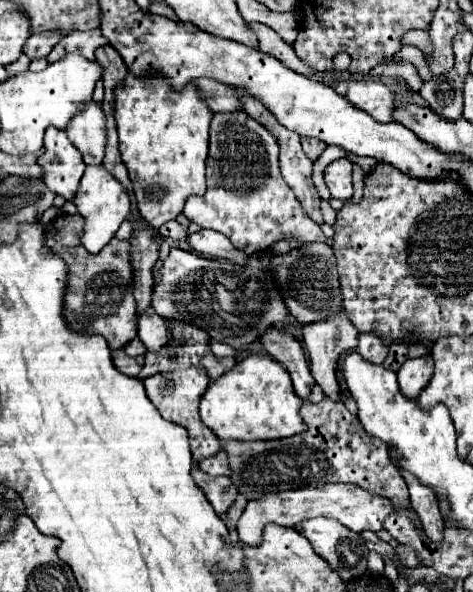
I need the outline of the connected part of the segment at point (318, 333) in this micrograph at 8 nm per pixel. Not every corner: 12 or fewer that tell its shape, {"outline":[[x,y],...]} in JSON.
{"outline":[[345,311],[303,325],[311,373],[327,397],[339,399],[341,349],[359,331]]}

